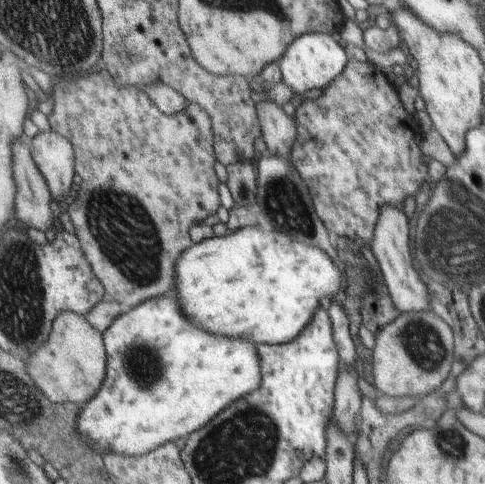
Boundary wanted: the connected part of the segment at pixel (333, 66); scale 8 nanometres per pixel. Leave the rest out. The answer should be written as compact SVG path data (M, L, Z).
M309 32L299 36L299 39L289 45L286 54L278 60L282 83L293 94L305 94L307 91L325 88L329 82L333 82L342 74L345 62L347 60L343 48L331 38L330 34L321 32Z

